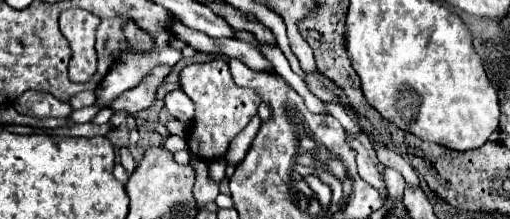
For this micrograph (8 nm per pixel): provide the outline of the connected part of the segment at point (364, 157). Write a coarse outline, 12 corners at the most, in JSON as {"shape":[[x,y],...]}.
{"shape":[[346,131],[348,145],[356,151],[358,175],[382,197],[380,165],[366,133]]}

